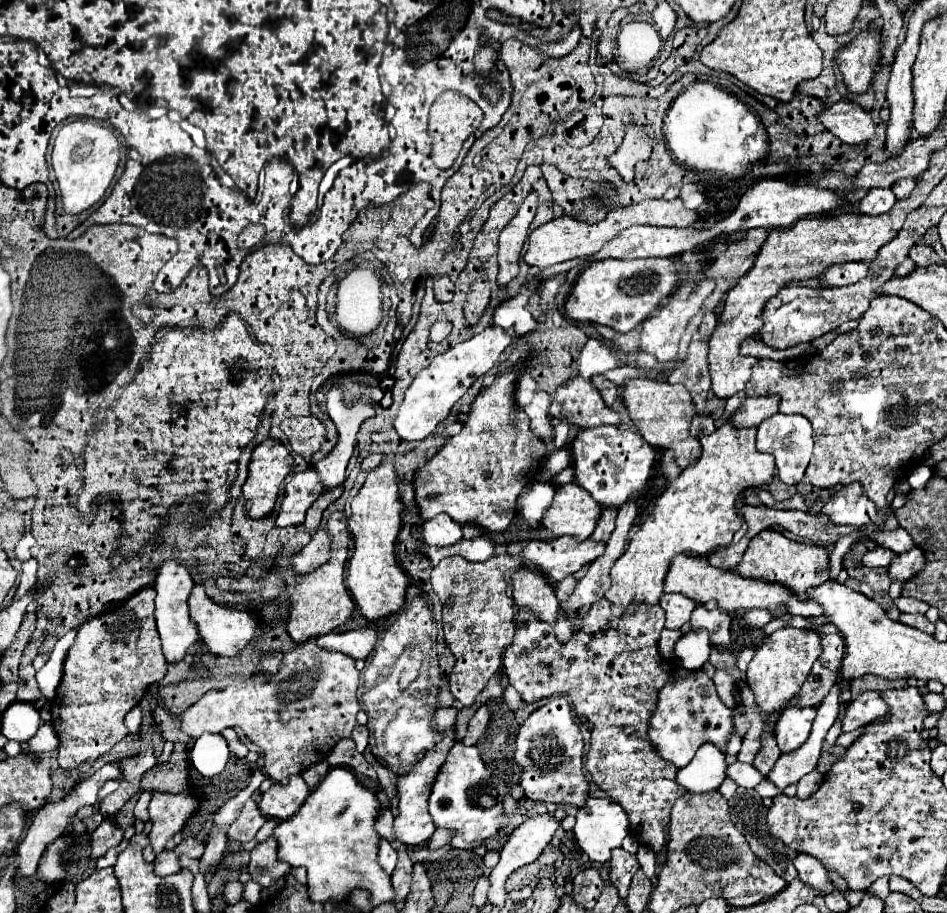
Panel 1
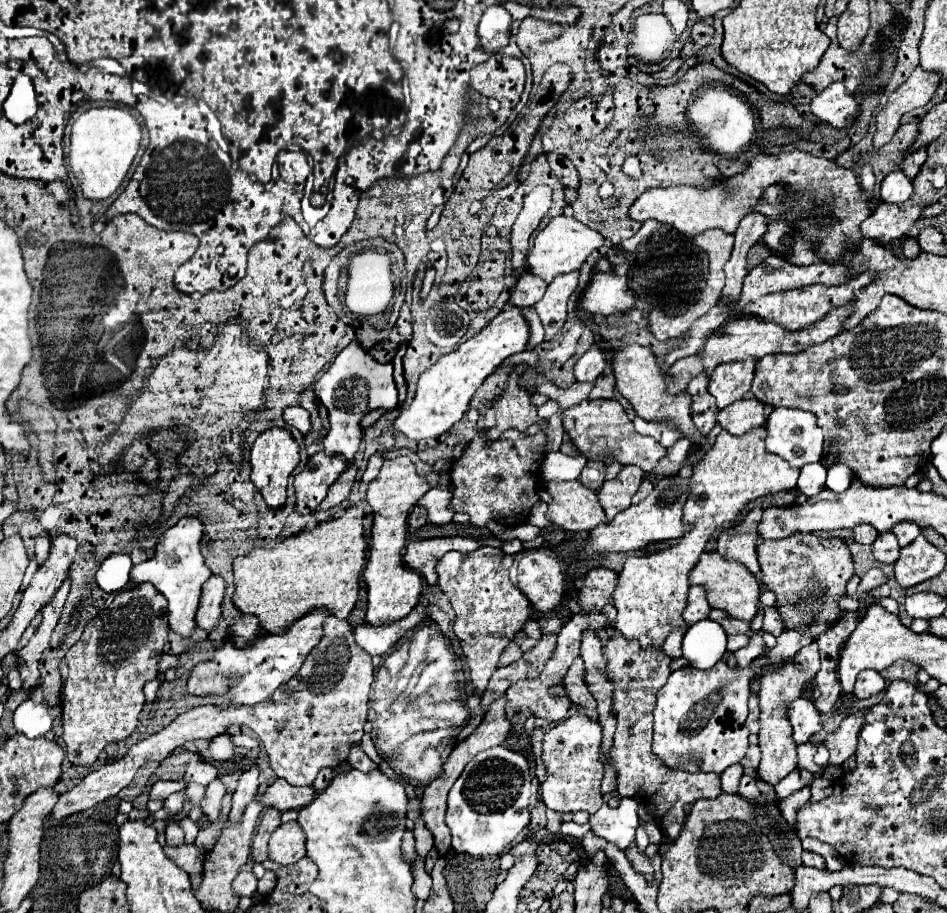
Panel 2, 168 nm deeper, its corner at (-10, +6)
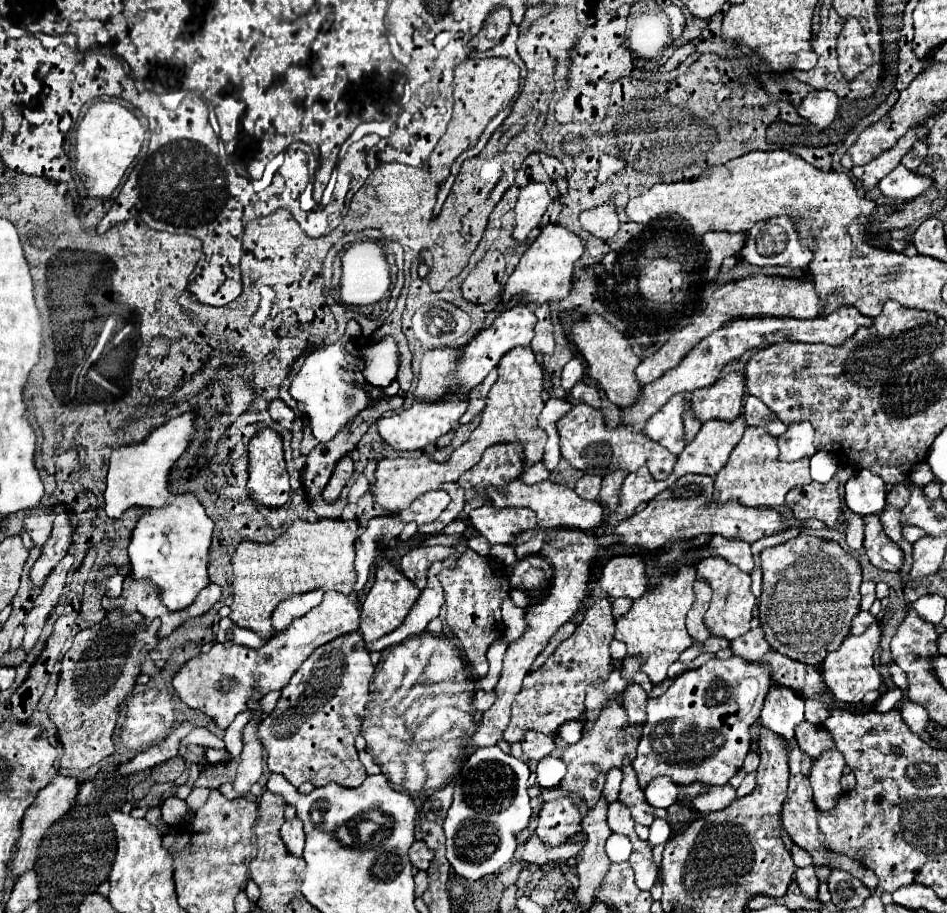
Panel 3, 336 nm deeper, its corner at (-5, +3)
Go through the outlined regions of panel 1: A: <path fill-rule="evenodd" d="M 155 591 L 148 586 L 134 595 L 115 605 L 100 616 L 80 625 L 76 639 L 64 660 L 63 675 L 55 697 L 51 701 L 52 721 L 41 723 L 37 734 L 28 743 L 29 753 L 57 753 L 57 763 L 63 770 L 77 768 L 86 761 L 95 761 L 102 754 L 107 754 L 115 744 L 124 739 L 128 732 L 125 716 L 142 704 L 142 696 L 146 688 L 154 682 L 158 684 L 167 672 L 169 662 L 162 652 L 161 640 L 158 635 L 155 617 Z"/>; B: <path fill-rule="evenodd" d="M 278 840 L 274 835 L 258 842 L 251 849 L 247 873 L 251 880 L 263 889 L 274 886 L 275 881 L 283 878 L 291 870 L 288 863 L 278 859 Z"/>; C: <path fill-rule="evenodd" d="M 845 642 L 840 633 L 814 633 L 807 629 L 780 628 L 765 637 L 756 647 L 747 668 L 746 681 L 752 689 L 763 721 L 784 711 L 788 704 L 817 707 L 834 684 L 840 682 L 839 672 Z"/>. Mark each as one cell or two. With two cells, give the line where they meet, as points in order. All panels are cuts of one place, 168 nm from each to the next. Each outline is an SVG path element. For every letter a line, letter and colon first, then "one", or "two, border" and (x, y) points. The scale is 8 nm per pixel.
A: two, border (51, 722), (51, 726), (58, 739), (56, 751)
B: one
C: two, border (820, 634), (820, 653), (790, 703)

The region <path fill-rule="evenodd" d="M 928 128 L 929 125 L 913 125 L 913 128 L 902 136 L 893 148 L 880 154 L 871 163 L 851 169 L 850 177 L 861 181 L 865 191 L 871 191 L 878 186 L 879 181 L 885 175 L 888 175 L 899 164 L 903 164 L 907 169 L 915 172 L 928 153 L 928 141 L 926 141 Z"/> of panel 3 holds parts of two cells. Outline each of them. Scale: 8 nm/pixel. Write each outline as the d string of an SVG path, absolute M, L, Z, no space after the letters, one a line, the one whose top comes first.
M913 125L913 128L902 136L895 143L893 148L880 154L876 159L873 159L871 163L851 169L849 173L850 177L854 180L861 181L865 191L871 191L875 186L878 186L879 181L881 181L885 175L888 175L891 170L901 164L902 157L911 150L915 141L928 136L928 128L929 125Z
M926 138L918 139L918 141L915 141L911 150L902 157L901 164L907 167L907 169L910 169L910 171L915 172L925 160L927 153L928 141L926 141Z

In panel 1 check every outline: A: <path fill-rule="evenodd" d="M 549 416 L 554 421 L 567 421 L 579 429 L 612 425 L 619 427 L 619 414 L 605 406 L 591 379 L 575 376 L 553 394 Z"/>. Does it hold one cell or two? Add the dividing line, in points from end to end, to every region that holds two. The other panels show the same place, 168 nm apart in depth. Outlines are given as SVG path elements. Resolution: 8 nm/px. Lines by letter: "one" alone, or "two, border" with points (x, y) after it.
A: one

